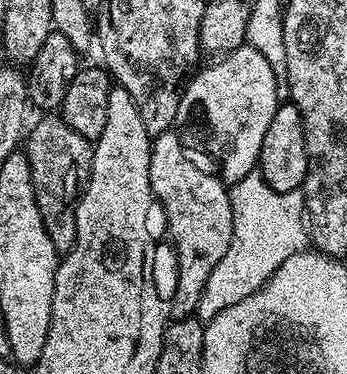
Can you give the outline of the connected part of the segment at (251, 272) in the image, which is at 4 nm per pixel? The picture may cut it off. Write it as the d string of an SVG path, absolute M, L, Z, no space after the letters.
M254 172L243 176L243 180L232 183L231 197L233 200L231 244L227 248L223 260L219 260L219 264L215 264L211 276L207 276L203 296L195 311L196 317L200 318L202 323L211 321L219 312L223 312L223 308L231 308L231 304L239 304L239 300L247 300L247 296L251 296L259 288L263 288L263 284L277 271L279 264L283 264L283 260L295 256L300 250L306 249L311 238L310 231L307 229L305 195L301 190L275 192L275 188L271 188L271 184L267 184L267 180L263 180L263 176L259 172Z

